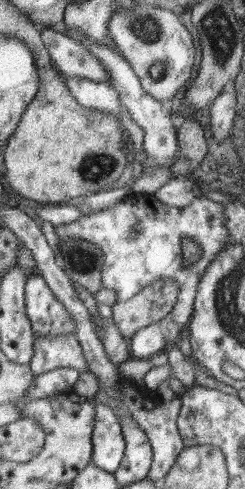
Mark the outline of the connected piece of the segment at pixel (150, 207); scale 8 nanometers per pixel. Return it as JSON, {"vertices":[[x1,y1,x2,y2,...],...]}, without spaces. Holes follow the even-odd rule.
{"vertices":[[133,192,112,207,83,215,74,223,55,227,59,240,80,238,93,241,104,252,104,289,113,291,118,302,132,299,144,286,157,279,170,278,178,283,178,295,170,315,157,321,156,326,141,329,129,339,134,357,149,358,173,346,179,330,190,321,197,283,205,274,205,267,229,244,224,210,220,203,200,196,196,196,190,205,176,208,164,204,155,194],[183,237,189,237,201,247,201,259,187,266,183,266]]}

